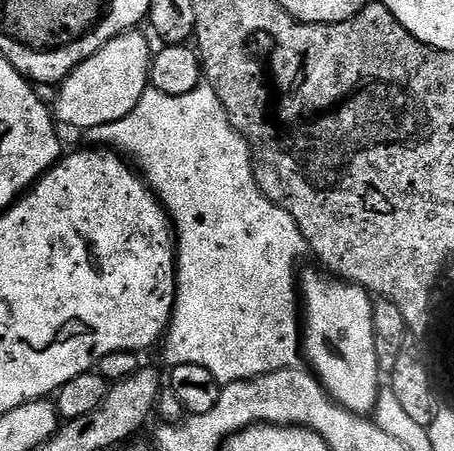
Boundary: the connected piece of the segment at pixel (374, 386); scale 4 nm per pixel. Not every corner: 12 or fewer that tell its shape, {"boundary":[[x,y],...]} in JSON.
{"boundary":[[299,277],[304,360],[338,405],[383,388],[368,289]]}

